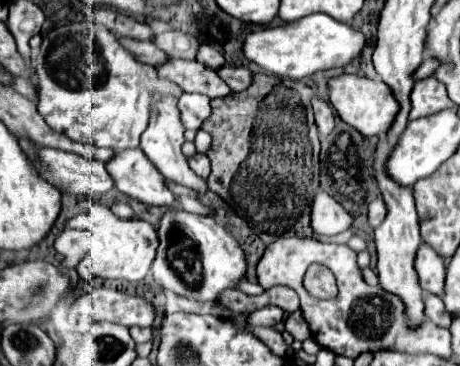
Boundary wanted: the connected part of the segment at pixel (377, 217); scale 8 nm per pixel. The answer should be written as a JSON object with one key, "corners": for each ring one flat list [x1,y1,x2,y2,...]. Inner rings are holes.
{"corners":[[381,198,373,200,373,202,369,204,369,226,371,226,371,228,377,228,377,226,383,222,385,214,387,214,387,210,385,210,383,200,381,200]]}

